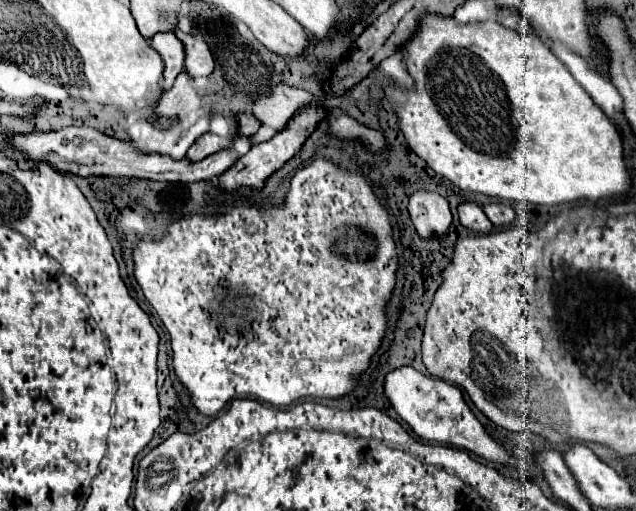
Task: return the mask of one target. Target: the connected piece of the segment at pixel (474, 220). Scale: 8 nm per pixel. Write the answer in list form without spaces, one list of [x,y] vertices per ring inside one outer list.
[[[461,203],[457,207],[459,211],[459,221],[463,227],[475,231],[475,233],[491,233],[493,231],[493,223],[487,219],[487,215],[483,213],[483,209],[475,203]]]

